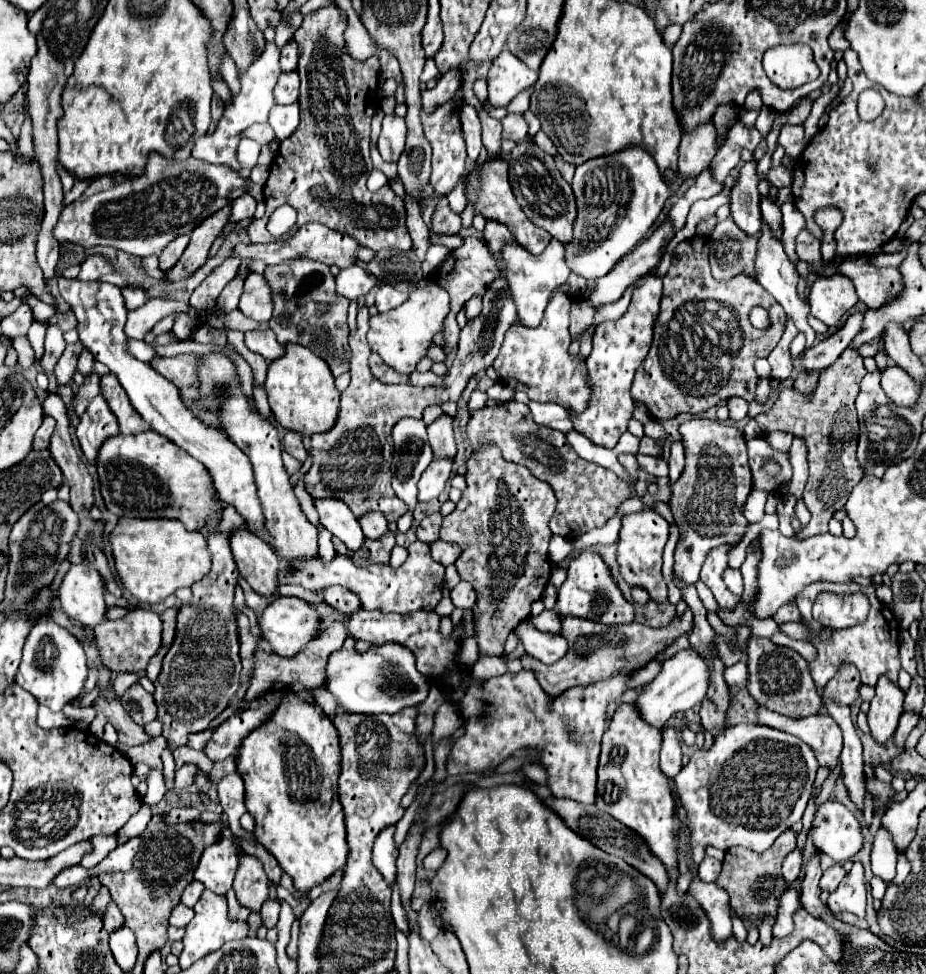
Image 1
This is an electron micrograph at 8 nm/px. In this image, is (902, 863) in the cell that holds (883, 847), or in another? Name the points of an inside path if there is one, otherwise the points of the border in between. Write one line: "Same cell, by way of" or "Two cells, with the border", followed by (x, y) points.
Two cells, with the border (890, 884), (890, 882), (895, 878), (896, 862), (900, 854)

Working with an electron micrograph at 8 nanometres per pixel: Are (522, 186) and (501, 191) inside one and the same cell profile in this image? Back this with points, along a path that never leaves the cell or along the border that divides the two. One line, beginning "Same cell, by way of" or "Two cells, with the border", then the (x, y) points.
Two cells, with the border (507, 157), (509, 181), (523, 213), (537, 227), (549, 233), (552, 238)

